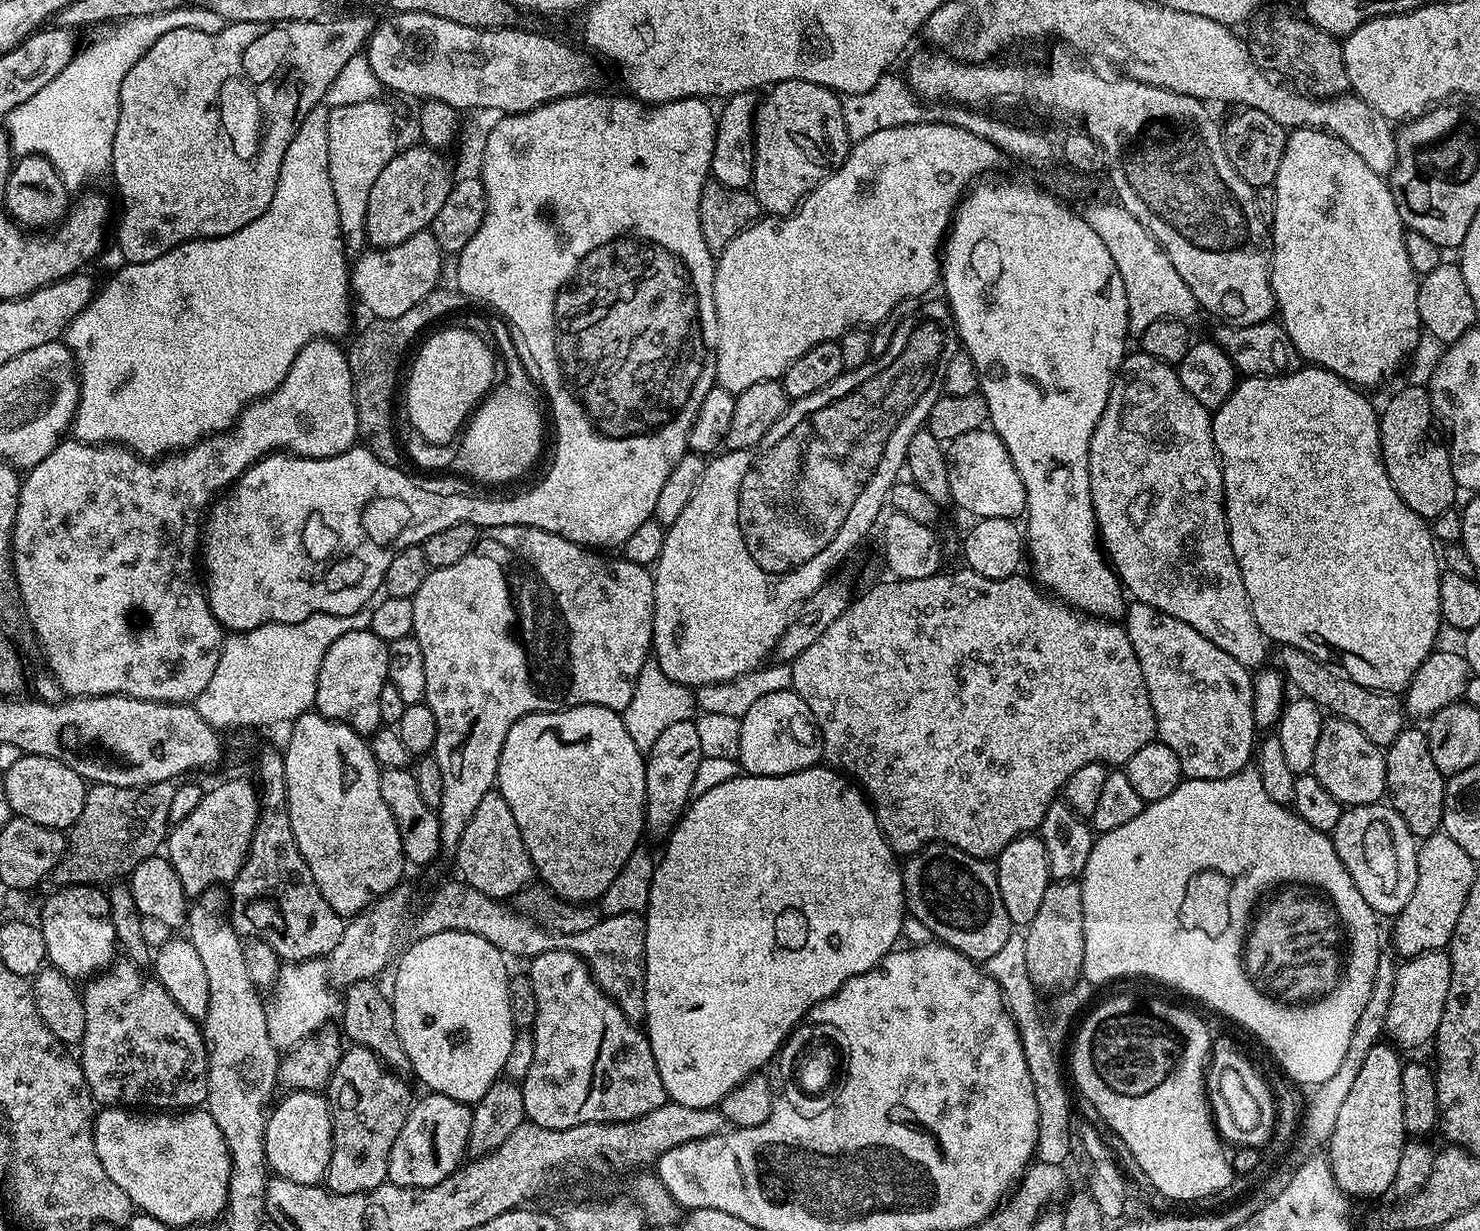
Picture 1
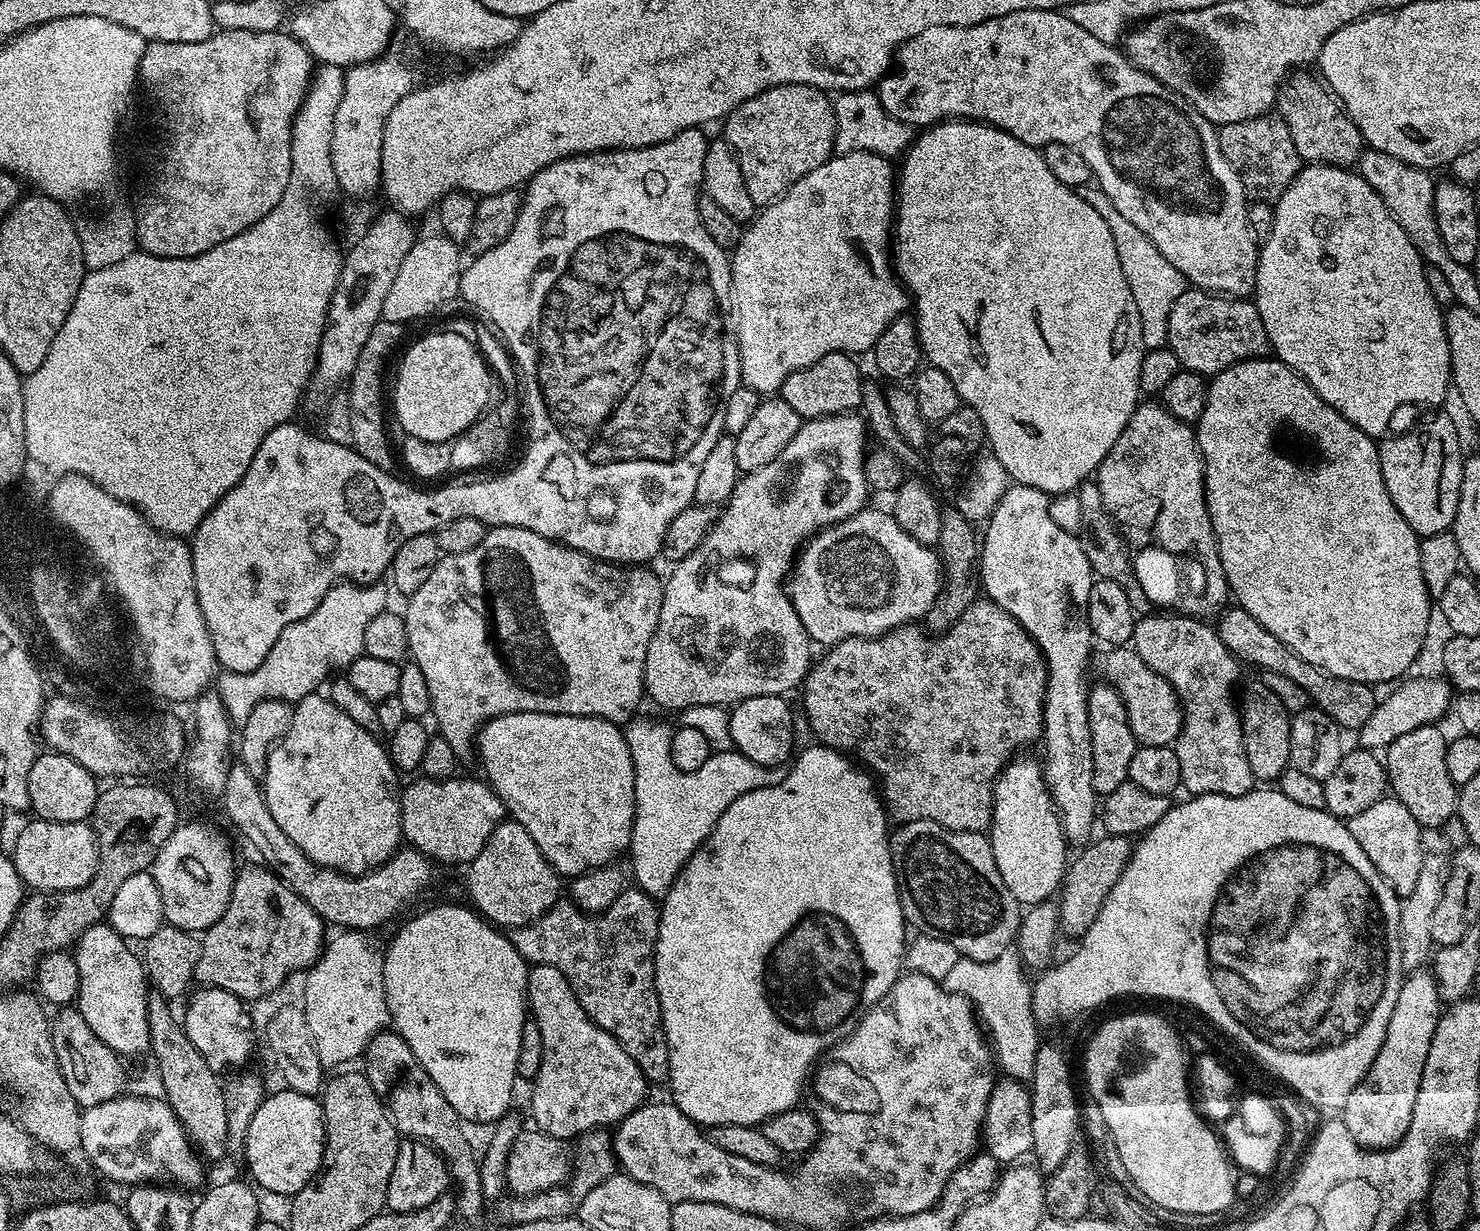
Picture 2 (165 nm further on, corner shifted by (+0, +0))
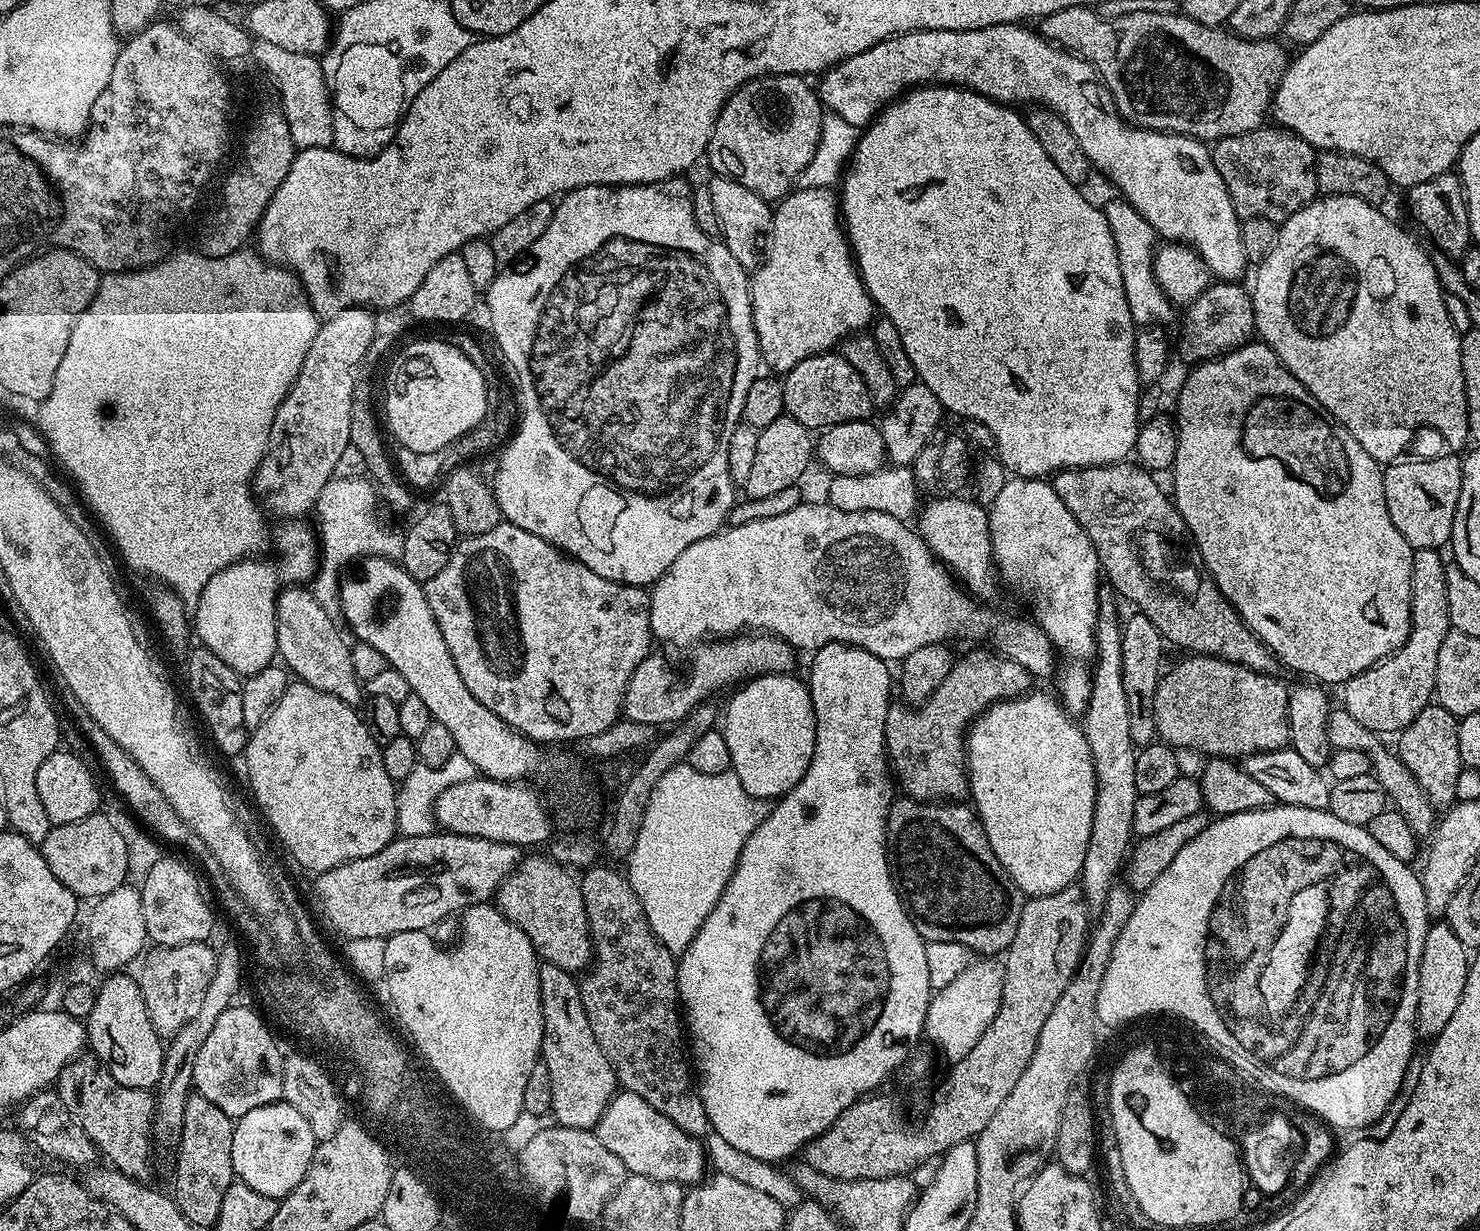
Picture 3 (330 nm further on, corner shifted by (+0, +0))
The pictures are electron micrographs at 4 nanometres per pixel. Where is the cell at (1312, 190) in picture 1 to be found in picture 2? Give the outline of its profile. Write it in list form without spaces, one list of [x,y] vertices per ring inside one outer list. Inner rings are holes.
[[[1308,164],[1301,167],[1300,173],[1290,182],[1288,189],[1280,196],[1280,199],[1275,201],[1274,211],[1276,217],[1274,218],[1274,226],[1272,232],[1263,241],[1262,247],[1258,252],[1258,259],[1256,261],[1256,287],[1254,289],[1254,303],[1258,310],[1258,314],[1265,327],[1265,332],[1268,335],[1268,342],[1271,351],[1274,353],[1275,359],[1281,360],[1287,368],[1297,372],[1303,380],[1306,381],[1320,397],[1327,402],[1331,408],[1335,408],[1340,415],[1347,418],[1358,430],[1362,430],[1366,435],[1373,438],[1380,438],[1389,431],[1388,423],[1392,420],[1392,415],[1399,410],[1403,404],[1436,404],[1443,398],[1447,392],[1450,392],[1450,381],[1452,378],[1452,363],[1450,362],[1450,346],[1446,338],[1446,330],[1444,329],[1444,312],[1441,305],[1436,303],[1434,294],[1430,294],[1430,286],[1426,282],[1426,274],[1424,273],[1426,261],[1420,255],[1420,251],[1415,248],[1410,242],[1410,238],[1406,234],[1406,230],[1402,230],[1402,226],[1398,226],[1398,222],[1394,222],[1394,218],[1390,214],[1390,210],[1386,210],[1386,206],[1382,202],[1382,198],[1378,198],[1378,194],[1360,177],[1359,171],[1349,170],[1347,168],[1335,168],[1333,164]]]

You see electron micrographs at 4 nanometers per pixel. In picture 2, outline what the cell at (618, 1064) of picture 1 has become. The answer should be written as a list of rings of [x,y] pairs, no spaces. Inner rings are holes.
[[[534,964],[528,969],[528,1006],[531,1019],[542,1030],[542,1066],[538,1070],[532,1088],[532,1120],[539,1131],[561,1142],[579,1138],[593,1129],[607,1129],[626,1119],[634,1109],[645,1103],[644,1096],[650,1088],[643,1071],[634,1058],[614,1039],[602,1030],[582,1010],[574,990],[566,978],[554,966]]]

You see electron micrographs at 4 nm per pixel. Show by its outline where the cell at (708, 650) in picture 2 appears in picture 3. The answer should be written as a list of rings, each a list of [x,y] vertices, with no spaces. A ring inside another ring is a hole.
[[[767,634],[716,638],[711,642],[701,643],[693,652],[696,653],[689,658],[689,665],[684,664],[681,668],[668,668],[667,662],[657,654],[647,656],[638,670],[634,670],[626,686],[623,719],[653,726],[671,726],[686,718],[686,714],[690,714],[699,704],[711,701],[712,695],[719,688],[731,689],[749,678],[765,674],[791,673],[792,663],[797,656],[791,644],[787,644],[779,636]]]

